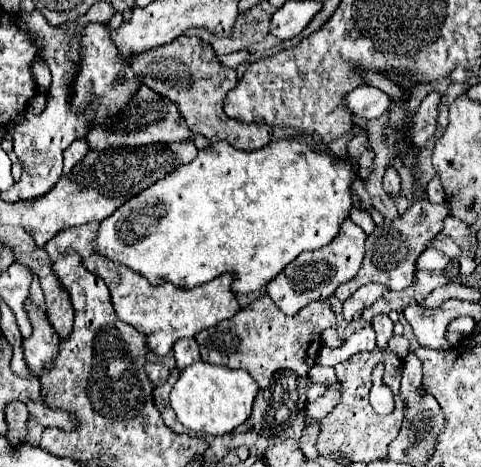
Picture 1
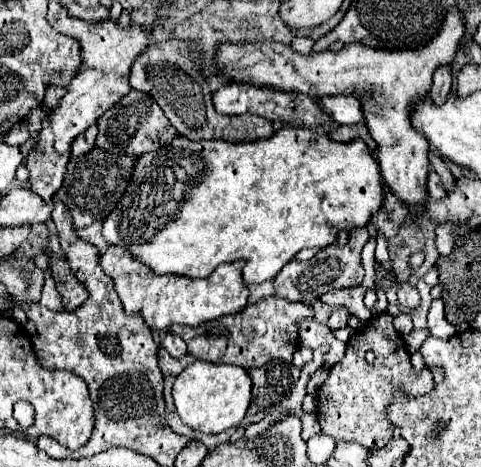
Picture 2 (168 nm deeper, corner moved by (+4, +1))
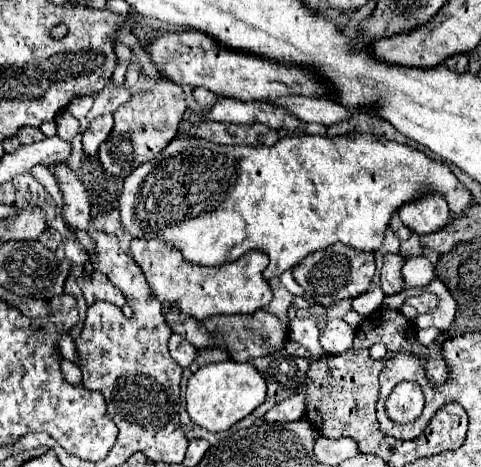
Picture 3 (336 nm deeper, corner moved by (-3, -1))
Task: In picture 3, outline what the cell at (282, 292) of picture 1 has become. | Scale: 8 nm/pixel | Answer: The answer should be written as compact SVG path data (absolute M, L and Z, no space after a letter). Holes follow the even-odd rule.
M332 244L326 250L306 256L292 268L294 280L322 306L332 306L344 298L356 298L370 288L374 276L374 252L360 252L344 244Z

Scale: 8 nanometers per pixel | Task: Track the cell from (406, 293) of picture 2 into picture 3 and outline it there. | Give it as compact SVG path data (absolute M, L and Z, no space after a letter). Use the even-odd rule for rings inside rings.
M384 254L384 266L382 266L382 290L386 295L399 293L404 286L402 282L402 266L404 266L404 258L398 254Z

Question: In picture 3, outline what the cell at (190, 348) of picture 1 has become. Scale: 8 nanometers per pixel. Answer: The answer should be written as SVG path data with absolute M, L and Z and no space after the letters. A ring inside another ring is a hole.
M172 334L170 354L182 368L188 368L192 364L192 360L196 358L196 348L190 342L186 342L180 334Z

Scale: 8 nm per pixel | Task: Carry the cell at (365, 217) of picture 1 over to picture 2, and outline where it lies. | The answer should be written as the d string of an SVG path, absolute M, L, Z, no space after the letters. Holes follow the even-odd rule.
M371 236L369 238L369 242L365 244L365 248L363 248L363 266L365 266L365 284L367 286L375 286L373 284L373 262L375 262L375 236Z

